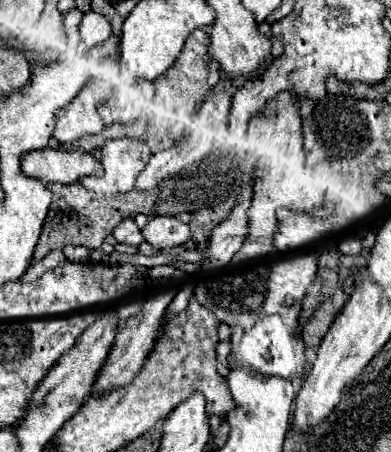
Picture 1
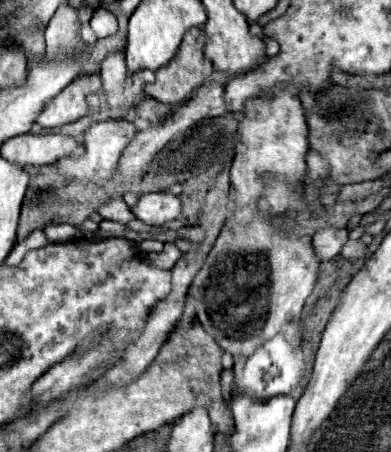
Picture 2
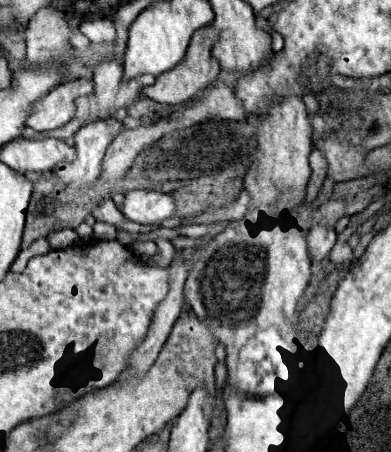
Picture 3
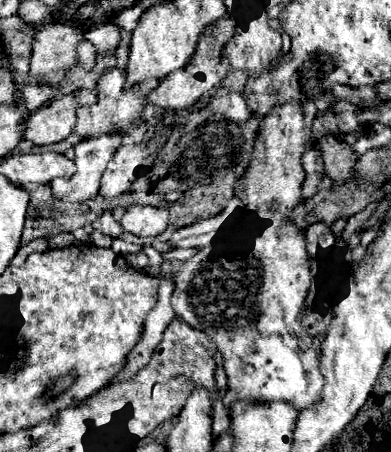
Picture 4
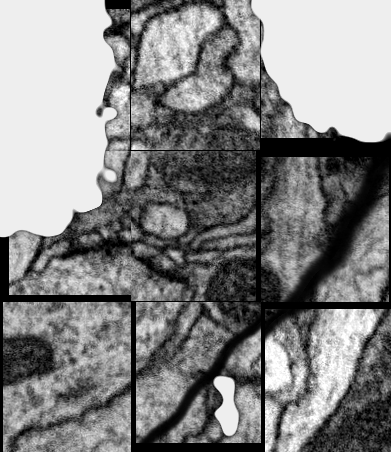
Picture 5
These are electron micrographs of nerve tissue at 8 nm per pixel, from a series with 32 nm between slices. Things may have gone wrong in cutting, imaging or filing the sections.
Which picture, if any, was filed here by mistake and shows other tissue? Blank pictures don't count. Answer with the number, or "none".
none

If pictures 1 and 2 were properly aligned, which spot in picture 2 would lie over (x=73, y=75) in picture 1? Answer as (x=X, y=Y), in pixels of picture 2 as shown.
(x=66, y=69)

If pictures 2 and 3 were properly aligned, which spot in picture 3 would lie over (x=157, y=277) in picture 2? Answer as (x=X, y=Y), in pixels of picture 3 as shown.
(x=153, y=279)

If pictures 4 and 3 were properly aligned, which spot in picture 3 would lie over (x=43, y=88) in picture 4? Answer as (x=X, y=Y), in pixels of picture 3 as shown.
(x=40, y=77)

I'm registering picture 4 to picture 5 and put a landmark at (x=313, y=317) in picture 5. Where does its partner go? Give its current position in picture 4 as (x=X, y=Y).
(x=329, y=329)

